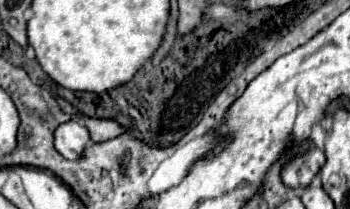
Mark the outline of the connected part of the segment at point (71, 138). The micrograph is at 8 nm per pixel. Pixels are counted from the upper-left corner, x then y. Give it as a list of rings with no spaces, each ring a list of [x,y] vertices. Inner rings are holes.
[[[78,121],[62,123],[54,131],[56,151],[66,159],[78,159],[82,155],[82,151],[84,151],[84,145],[88,143],[88,139],[90,139],[88,129],[84,125],[80,125]]]

